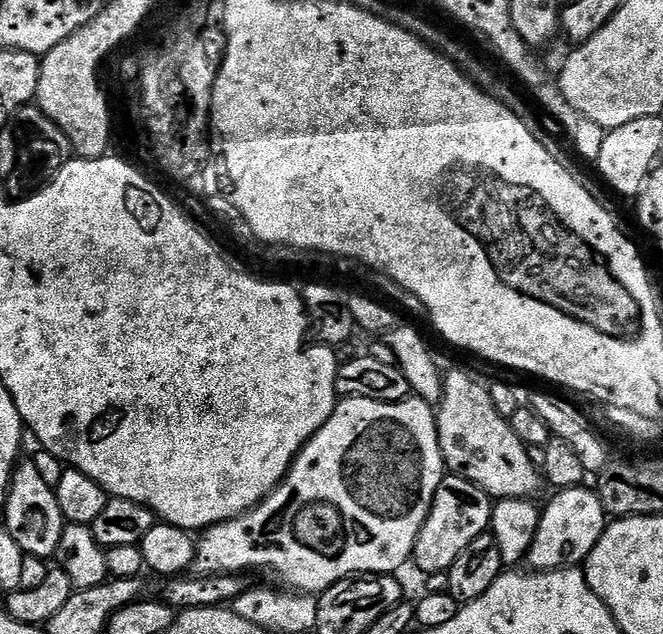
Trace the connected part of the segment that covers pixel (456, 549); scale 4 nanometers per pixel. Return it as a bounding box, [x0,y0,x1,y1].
[412,474,493,577]

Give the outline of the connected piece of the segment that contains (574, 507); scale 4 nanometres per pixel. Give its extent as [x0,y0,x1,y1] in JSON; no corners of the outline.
[527,487,610,572]

